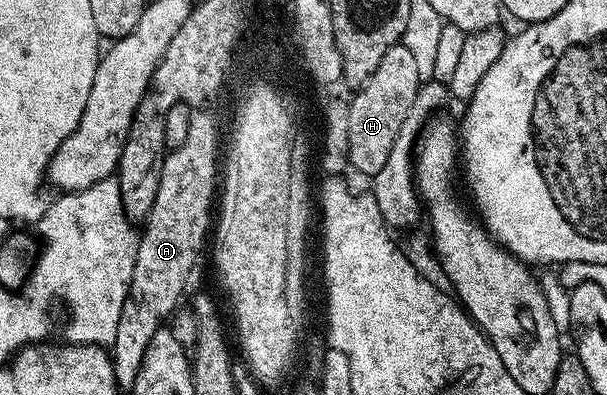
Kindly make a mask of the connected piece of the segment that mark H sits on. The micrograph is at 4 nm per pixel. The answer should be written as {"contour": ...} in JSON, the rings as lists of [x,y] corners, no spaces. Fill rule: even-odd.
{"contour":[[[402,44],[389,48],[381,56],[381,64],[373,76],[358,87],[355,98],[350,99],[349,108],[349,163],[361,173],[372,176],[381,172],[385,160],[393,149],[393,142],[401,124],[413,108],[421,81],[417,72],[416,57]]]}

